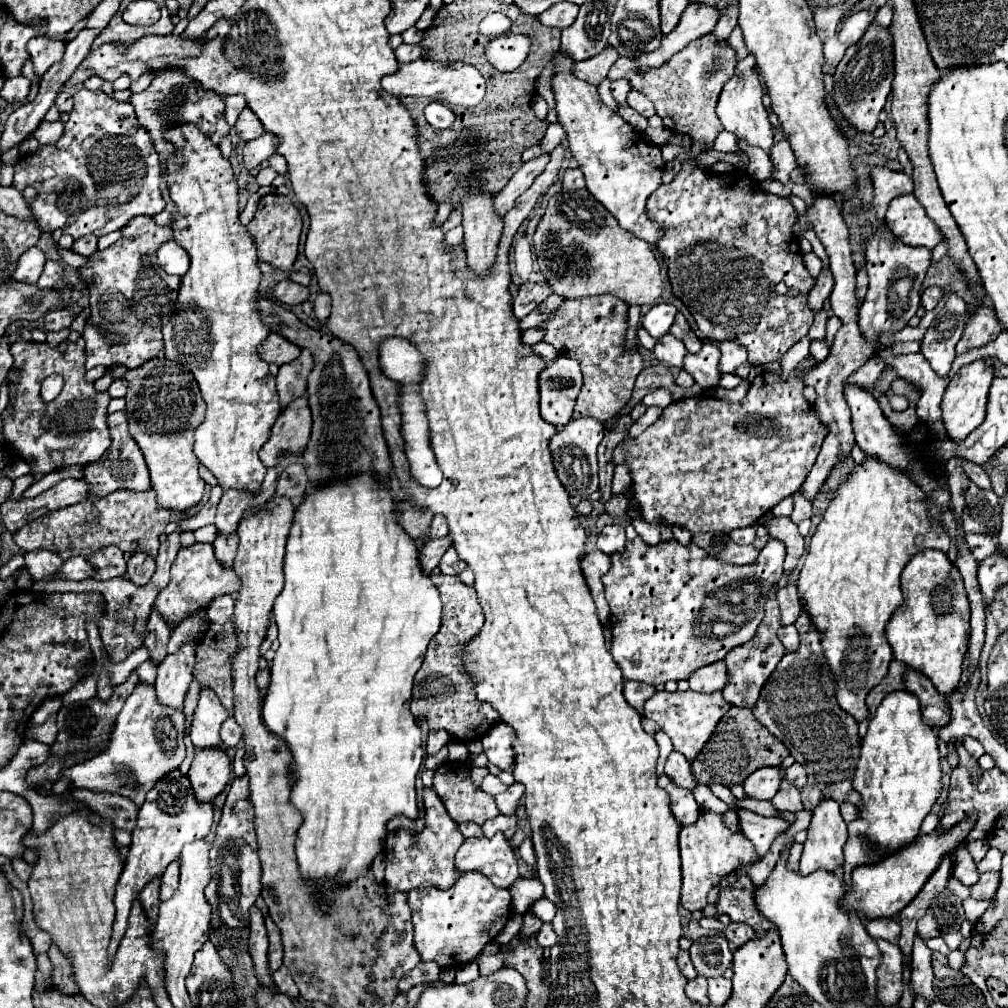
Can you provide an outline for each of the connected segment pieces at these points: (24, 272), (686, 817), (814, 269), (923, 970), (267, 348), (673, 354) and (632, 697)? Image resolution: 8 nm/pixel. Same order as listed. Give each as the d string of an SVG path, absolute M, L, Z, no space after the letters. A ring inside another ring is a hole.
M32 247L28 249L20 259L18 259L18 265L16 265L16 271L14 271L14 281L20 281L20 283L28 283L28 285L34 285L44 269L44 263L46 263L46 257L44 253L38 249L38 247Z
M662 775L658 779L658 785L668 793L670 809L672 809L674 817L680 821L680 825L692 825L700 815L700 807L694 801L694 795L688 789L674 785L674 781L670 781L670 777L666 777L666 775Z
M808 253L808 255L804 255L804 263L806 263L806 269L810 271L810 275L816 279L822 269L822 261L818 261L818 257L814 253Z
M914 937L914 951L912 951L912 979L910 985L914 987L916 995L926 997L928 1001L934 999L932 989L932 951L926 947L922 937Z
M270 333L266 337L266 341L262 341L262 345L260 345L260 357L266 363L284 365L284 363L294 361L298 355L300 355L300 347L296 347L290 341L286 341L278 333Z
M666 333L656 341L654 355L658 357L658 361L662 361L668 367L682 367L682 361L684 361L684 355L686 355L686 347L682 345L680 339L676 339L674 335Z
M624 681L624 697L640 713L644 709L646 699L650 699L654 693L656 693L656 689L652 685L638 683L638 681Z

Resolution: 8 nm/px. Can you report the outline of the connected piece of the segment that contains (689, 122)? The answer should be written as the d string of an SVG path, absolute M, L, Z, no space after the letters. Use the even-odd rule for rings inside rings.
M708 33L702 35L700 39L690 41L686 49L670 57L666 65L660 65L658 69L646 69L646 73L642 73L638 65L634 65L634 59L620 57L612 65L608 77L612 81L628 79L636 91L644 93L654 103L656 115L662 117L666 129L676 133L686 133L694 141L706 141L708 149L712 149L716 135L722 131L722 125L714 109L724 83L730 79L730 75L734 75L734 65L736 65L736 51L728 45L728 41L720 41L716 35Z

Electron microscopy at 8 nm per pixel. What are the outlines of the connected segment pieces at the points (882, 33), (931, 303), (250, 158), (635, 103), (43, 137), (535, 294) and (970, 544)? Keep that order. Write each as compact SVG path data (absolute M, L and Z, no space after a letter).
M872 21L864 37L846 51L844 59L836 69L836 75L842 75L840 85L834 89L834 101L838 109L858 131L872 133L872 129L878 123L878 115L884 109L884 103L892 91L894 55L892 55L890 29L880 27L876 25L876 21Z
M928 287L928 289L924 289L924 293L922 293L922 307L924 307L926 311L932 311L942 297L944 297L944 291L942 291L940 287Z
M262 133L258 139L254 141L248 141L244 145L244 167L248 171L260 167L274 151L276 151L276 145L274 145L274 135L272 133Z
M628 93L628 105L632 109L636 109L644 117L652 117L654 115L654 109L652 109L650 101L644 95L640 95L640 93Z
M42 121L42 125L36 129L36 139L40 145L48 145L48 143L56 143L64 133L64 123L62 121Z
M522 283L514 297L514 315L518 319L532 313L552 293L548 283Z
M976 533L966 535L966 547L970 549L970 553L974 555L976 561L982 561L984 557L988 557L996 551L996 543L990 535L976 535Z

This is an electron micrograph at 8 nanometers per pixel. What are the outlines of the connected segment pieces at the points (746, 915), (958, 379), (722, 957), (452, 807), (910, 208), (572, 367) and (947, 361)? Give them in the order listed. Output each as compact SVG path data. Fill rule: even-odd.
M728 873L718 883L718 899L716 909L720 915L728 915L732 921L748 923L758 937L762 937L766 931L772 929L772 923L764 917L760 917L756 905L754 905L754 883L748 875L736 877L734 873Z
M978 359L970 365L964 365L948 383L946 393L942 397L942 421L948 439L952 441L964 441L982 421L986 415L986 399L988 399L988 389L992 383L992 367L986 367L984 359Z
M702 937L692 943L690 961L702 977L724 975L732 963L730 943L724 937Z
M444 763L436 769L434 789L442 797L442 803L456 823L474 821L482 825L488 819L500 815L494 797L478 791L472 781L462 779L462 773L470 773L468 763Z
M902 195L890 203L886 225L900 241L910 247L934 249L942 241L942 233L930 221L914 195Z
M560 357L548 361L540 375L540 415L552 425L566 425L582 387L582 371L578 361Z
M956 293L950 295L922 339L920 353L940 377L948 377L950 373L952 361L956 357L956 343L960 341L966 325L966 315L966 303L962 297Z

